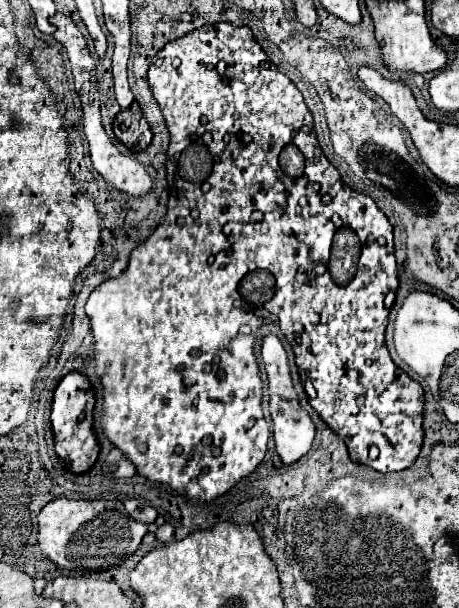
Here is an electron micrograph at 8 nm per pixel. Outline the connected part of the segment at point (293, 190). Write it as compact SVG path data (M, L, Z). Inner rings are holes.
M220 22L214 26L200 28L196 32L190 32L184 38L172 40L162 48L162 52L152 60L148 78L146 78L170 132L170 148L168 148L168 184L170 184L170 202L164 222L148 236L144 244L140 244L132 256L128 268L114 280L106 280L100 284L88 298L86 314L90 318L90 328L94 336L94 362L96 362L96 374L102 382L102 430L104 436L110 440L114 448L118 448L134 466L136 474L144 476L152 482L168 484L172 490L176 490L182 496L188 496L198 502L212 502L214 498L230 492L236 482L250 476L266 454L268 444L268 424L264 420L262 408L262 379L259 366L254 358L254 332L264 324L264 314L272 314L280 322L280 330L286 338L290 338L290 344L296 354L296 366L310 378L316 398L310 400L310 406L318 412L318 416L324 420L328 428L332 428L346 444L348 454L354 462L370 466L382 474L386 472L400 472L414 464L414 460L420 454L422 446L422 410L424 410L424 390L422 386L412 380L408 374L404 374L390 358L388 348L384 344L384 332L388 324L388 308L384 306L384 298L388 294L388 288L398 286L398 266L394 260L394 242L392 242L392 224L386 218L386 230L354 230L362 238L362 258L358 262L358 274L356 278L346 284L338 286L330 272L328 272L328 258L332 248L332 236L338 228L368 228L370 224L370 210L374 210L372 198L350 192L352 188L346 186L338 174L338 170L326 160L318 146L312 114L300 94L300 90L286 78L282 72L276 70L276 66L268 60L264 50L258 46L258 42L252 36L252 30L246 26L232 28L228 22ZM286 146L294 146L300 152L302 162L292 164L288 172L288 164L280 162L280 154ZM370 200L370 208L364 208L362 204ZM376 444L380 448L380 454L376 460L368 458L368 448Z

